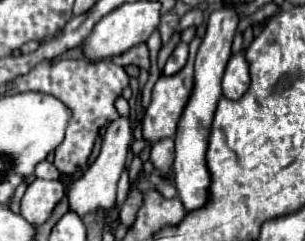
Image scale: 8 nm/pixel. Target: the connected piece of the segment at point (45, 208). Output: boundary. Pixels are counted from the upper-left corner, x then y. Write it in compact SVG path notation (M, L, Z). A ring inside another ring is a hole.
M33 179L21 199L21 215L31 225L41 225L51 215L53 207L63 199L65 185L61 181Z

